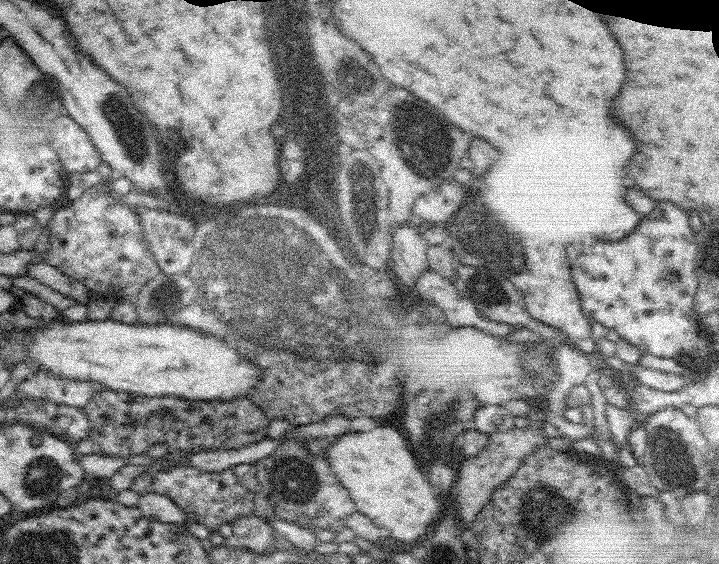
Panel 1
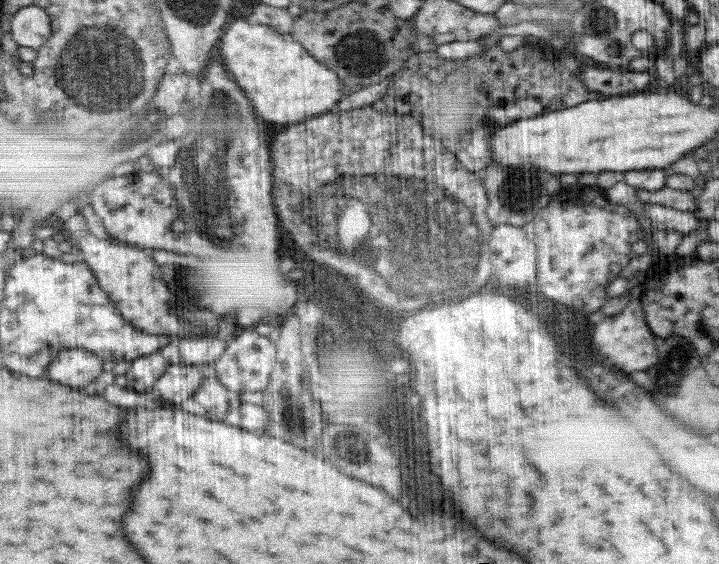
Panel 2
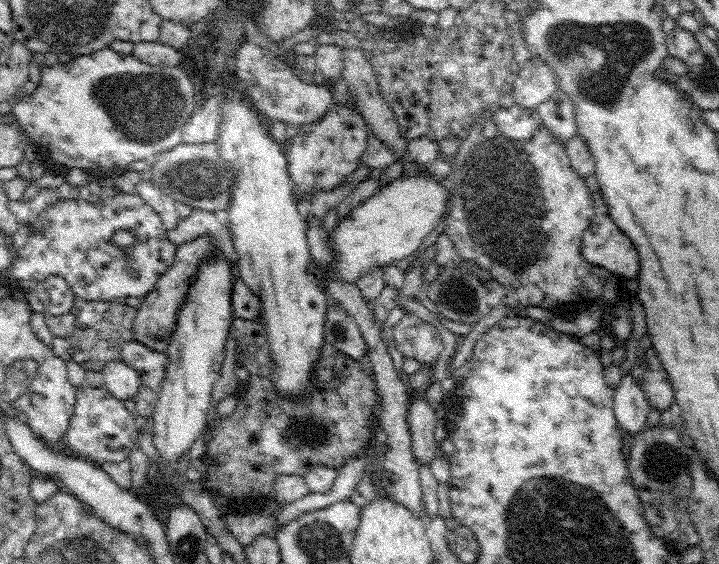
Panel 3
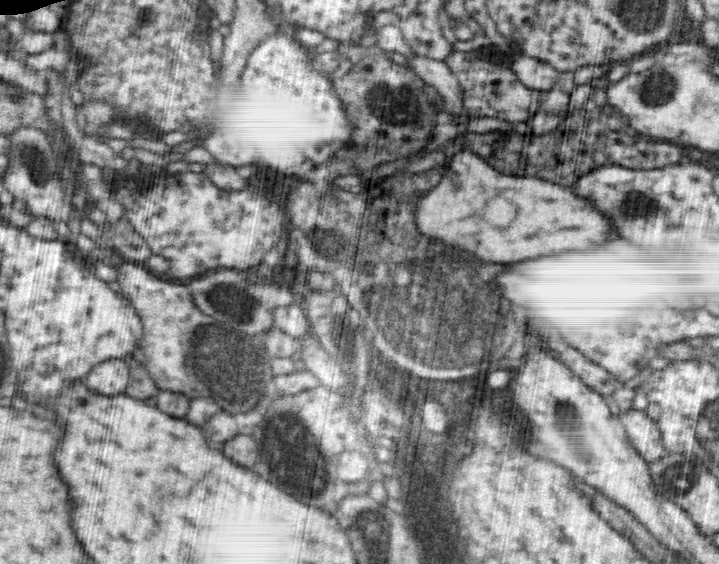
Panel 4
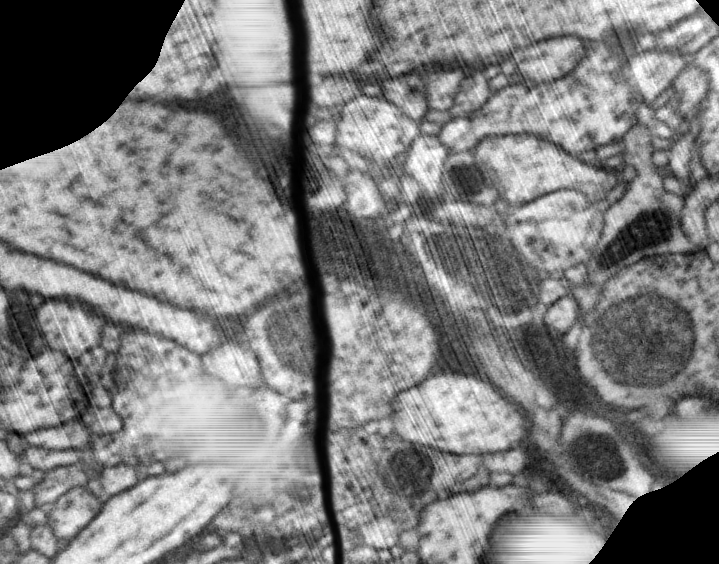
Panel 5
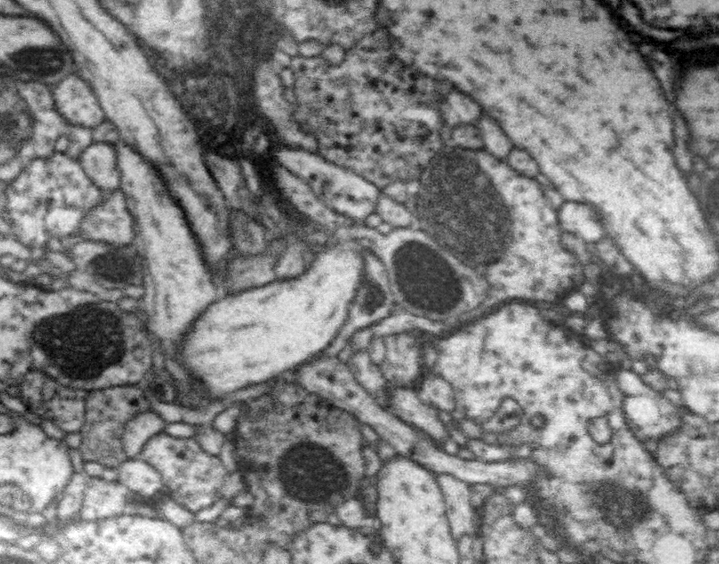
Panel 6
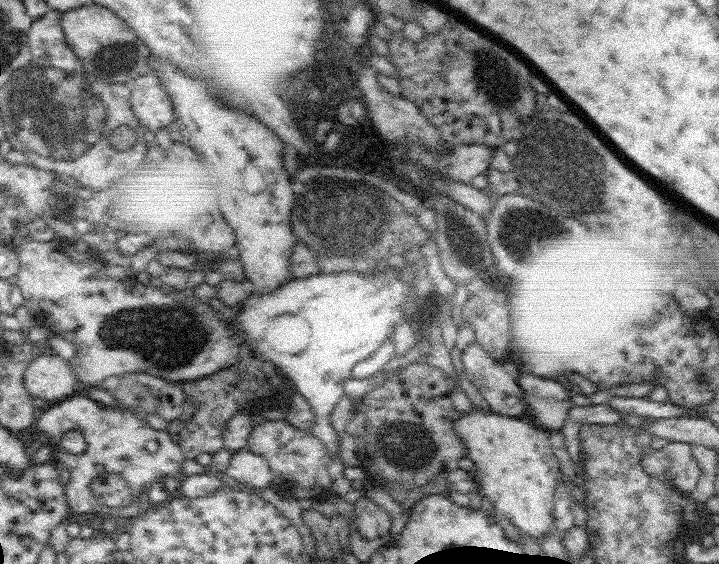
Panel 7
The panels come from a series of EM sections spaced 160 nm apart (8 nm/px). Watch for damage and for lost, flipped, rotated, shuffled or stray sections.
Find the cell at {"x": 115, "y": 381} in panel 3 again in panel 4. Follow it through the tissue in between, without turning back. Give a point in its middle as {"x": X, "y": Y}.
{"x": 537, "y": 74}

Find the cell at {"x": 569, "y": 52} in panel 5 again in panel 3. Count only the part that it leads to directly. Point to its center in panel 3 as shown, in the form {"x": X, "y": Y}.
{"x": 605, "y": 245}

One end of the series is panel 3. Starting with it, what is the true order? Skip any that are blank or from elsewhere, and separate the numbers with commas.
3, 6, 7, 4, 1, 2, 5

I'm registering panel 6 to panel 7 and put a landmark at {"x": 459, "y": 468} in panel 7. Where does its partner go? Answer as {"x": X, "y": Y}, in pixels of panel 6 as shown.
{"x": 353, "y": 503}

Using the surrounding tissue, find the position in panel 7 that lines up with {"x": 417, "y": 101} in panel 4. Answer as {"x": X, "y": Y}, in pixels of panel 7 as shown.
{"x": 373, "y": 451}

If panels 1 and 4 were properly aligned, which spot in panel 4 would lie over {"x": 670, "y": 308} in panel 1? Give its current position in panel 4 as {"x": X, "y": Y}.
{"x": 34, "y": 293}

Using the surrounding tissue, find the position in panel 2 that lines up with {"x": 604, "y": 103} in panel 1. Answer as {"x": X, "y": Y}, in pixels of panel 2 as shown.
{"x": 117, "y": 484}

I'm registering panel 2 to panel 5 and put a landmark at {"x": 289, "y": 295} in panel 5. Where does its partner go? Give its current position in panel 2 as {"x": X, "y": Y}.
{"x": 428, "y": 272}

